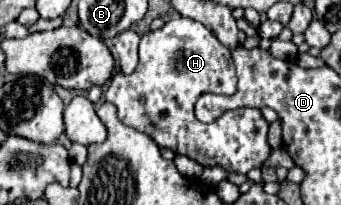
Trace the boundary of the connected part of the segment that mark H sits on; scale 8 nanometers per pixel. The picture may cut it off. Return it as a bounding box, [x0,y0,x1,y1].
[106,17,270,175]

